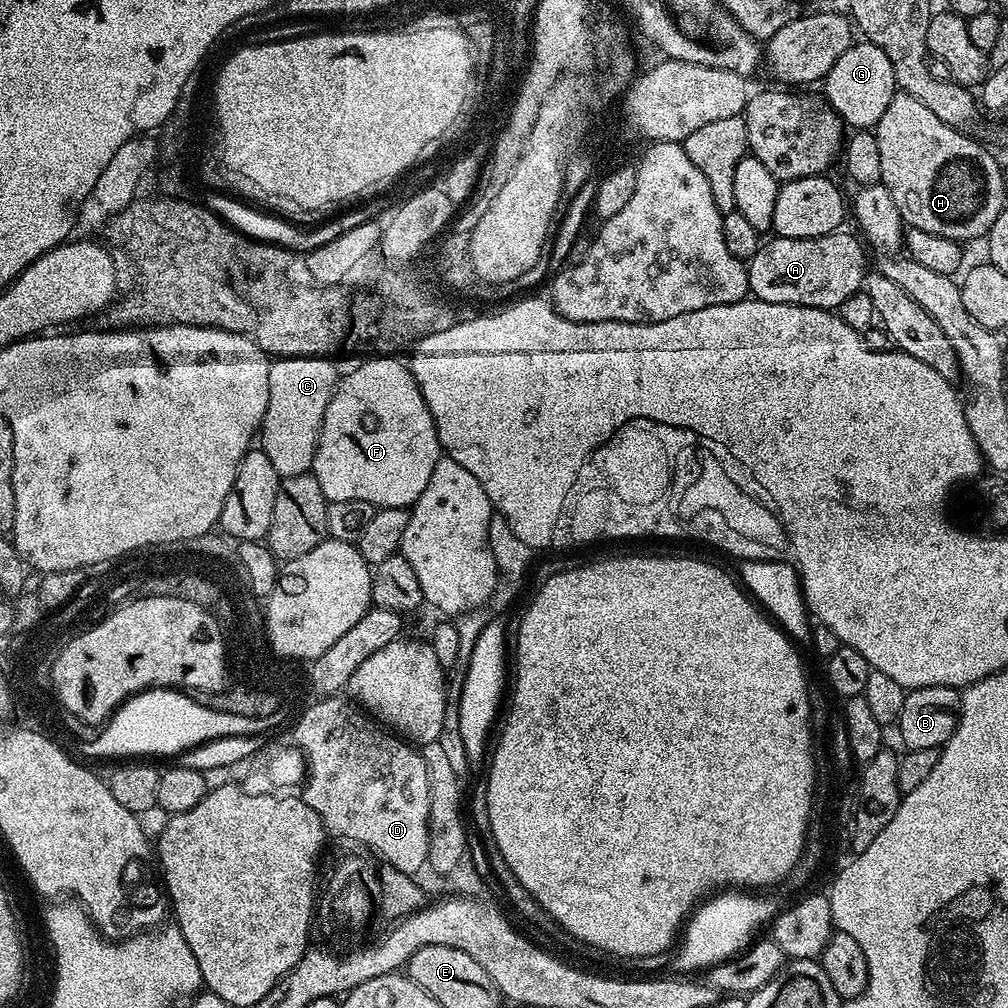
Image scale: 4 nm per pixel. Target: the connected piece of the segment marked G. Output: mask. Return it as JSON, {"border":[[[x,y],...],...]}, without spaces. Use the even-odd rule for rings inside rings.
{"border":[[[867,42],[853,43],[851,48],[830,66],[828,75],[822,81],[823,99],[837,112],[845,125],[856,130],[872,130],[886,114],[886,106],[898,91],[894,78],[894,66],[890,66],[890,58],[878,50],[878,46]]]}

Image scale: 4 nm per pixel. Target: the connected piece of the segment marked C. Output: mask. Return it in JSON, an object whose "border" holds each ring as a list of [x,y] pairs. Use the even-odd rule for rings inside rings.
{"border":[[[327,355],[320,356],[304,356],[304,357],[282,357],[280,359],[273,359],[270,363],[270,399],[266,401],[266,414],[260,423],[260,430],[258,433],[258,447],[266,454],[266,458],[270,458],[270,462],[274,465],[274,470],[281,478],[286,476],[293,476],[294,474],[302,474],[309,471],[314,462],[314,454],[316,453],[316,443],[320,440],[320,427],[324,421],[326,414],[326,406],[330,406],[330,398],[334,394],[336,385],[340,383],[342,375],[341,369],[336,369],[336,364]]]}

